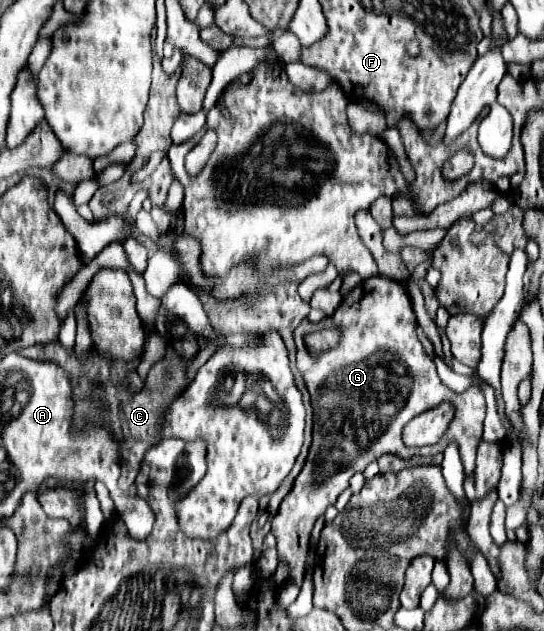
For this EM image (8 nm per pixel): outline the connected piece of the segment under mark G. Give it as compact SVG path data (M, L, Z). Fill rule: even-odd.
M377 275L347 293L333 317L321 319L319 323L309 323L305 319L295 329L297 369L303 373L305 385L311 393L315 425L323 425L323 439L333 439L333 447L315 445L311 449L293 489L283 499L279 513L273 517L271 531L277 537L279 557L291 567L291 581L299 587L303 583L309 537L315 519L337 501L337 497L349 487L349 479L355 473L363 473L365 467L381 455L393 453L401 459L433 457L435 453L443 453L445 447L455 441L459 445L465 473L473 473L485 419L485 399L475 387L459 395L459 407L451 423L451 429L457 427L457 439L441 439L433 449L403 449L401 431L405 423L419 413L437 407L441 401L455 397L455 393L441 383L435 361L423 351L415 327L417 321L407 289L401 283ZM325 327L341 331L337 347L317 355L309 353L305 347L305 335ZM397 373L407 375L399 377Z

